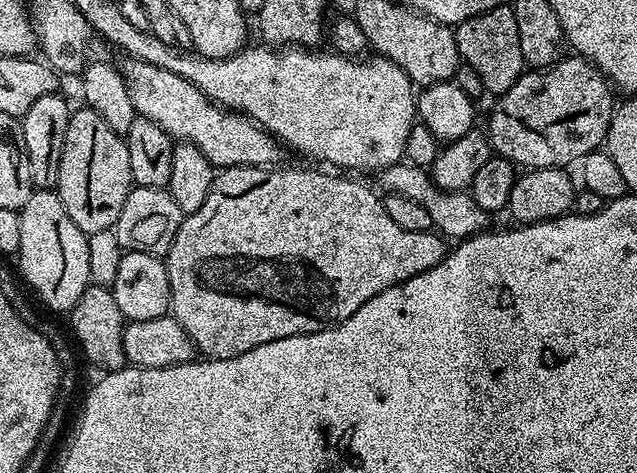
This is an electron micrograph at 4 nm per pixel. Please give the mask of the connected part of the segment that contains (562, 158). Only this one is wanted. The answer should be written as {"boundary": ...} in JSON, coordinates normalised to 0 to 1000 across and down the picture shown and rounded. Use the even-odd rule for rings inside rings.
{"boundary":[[[885,118],[867,140],[829,146],[805,186],[782,201],[761,281],[772,319],[810,353],[890,355],[948,307],[969,222],[964,203],[959,175],[929,131]]]}

